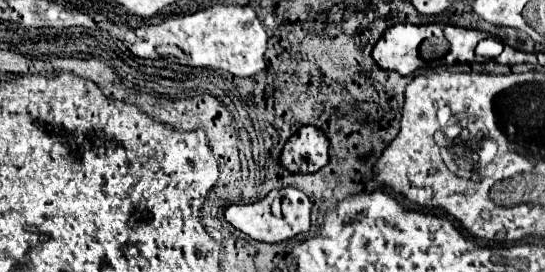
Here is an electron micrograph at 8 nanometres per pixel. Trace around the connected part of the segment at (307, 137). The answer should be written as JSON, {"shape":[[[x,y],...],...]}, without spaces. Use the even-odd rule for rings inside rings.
{"shape":[[[301,127],[285,143],[279,165],[289,173],[315,173],[329,161],[329,141],[317,127]]]}

